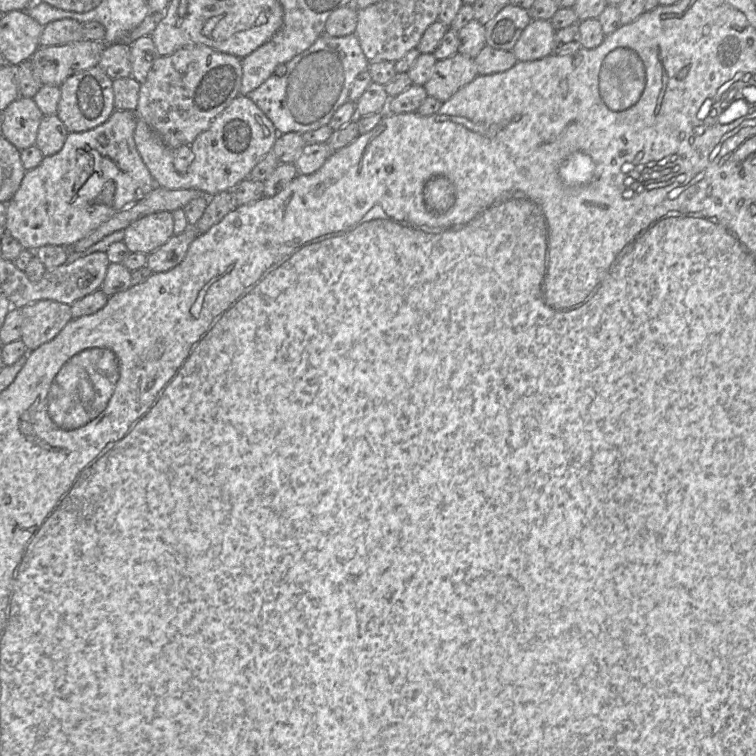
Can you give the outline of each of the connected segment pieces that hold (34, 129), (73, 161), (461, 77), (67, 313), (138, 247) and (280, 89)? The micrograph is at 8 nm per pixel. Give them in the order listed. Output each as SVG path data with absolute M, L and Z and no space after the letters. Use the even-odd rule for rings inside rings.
M19 97L2 112L3 135L18 150L35 145L43 113L33 98Z
M116 110L103 124L83 132L68 133L62 149L53 156L44 157L35 168L27 170L22 182L7 205L6 232L21 244L23 249L36 251L45 245L70 248L115 213L141 201L156 186L144 164L134 141L137 115L133 111ZM108 181L115 182L112 205L97 204L98 197Z
M456 53L446 59L437 60L431 78L423 87L428 96L443 103L477 75L474 59Z
M40 300L21 308L21 340L28 351L51 341L73 318L71 306L53 300Z
M160 211L144 216L124 230L123 242L131 253L148 255L174 235L173 214Z
M323 33L311 47L286 63L286 73L282 77L271 75L247 97L269 118L278 135L290 132L303 134L329 124L336 110L349 101L354 80L360 73L367 71L369 64L354 33L343 37Z

